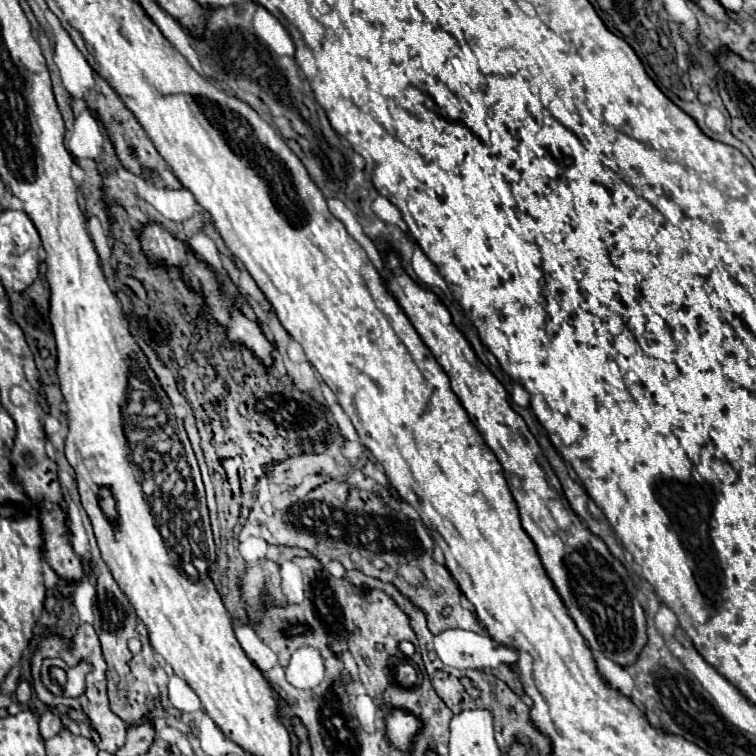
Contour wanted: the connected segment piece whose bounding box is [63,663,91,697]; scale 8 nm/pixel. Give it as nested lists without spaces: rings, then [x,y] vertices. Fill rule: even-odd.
[[[79,663],[75,669],[67,669],[67,683],[63,687],[63,695],[65,697],[71,697],[71,693],[75,691],[77,695],[83,691],[83,681],[85,681],[85,675],[91,671],[91,667],[87,663]]]

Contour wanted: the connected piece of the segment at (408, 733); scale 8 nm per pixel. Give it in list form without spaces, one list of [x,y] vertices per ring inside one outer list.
[[[391,709],[387,713],[387,735],[395,747],[407,751],[411,745],[411,737],[419,729],[421,729],[421,723],[411,713],[405,713],[399,709]]]

